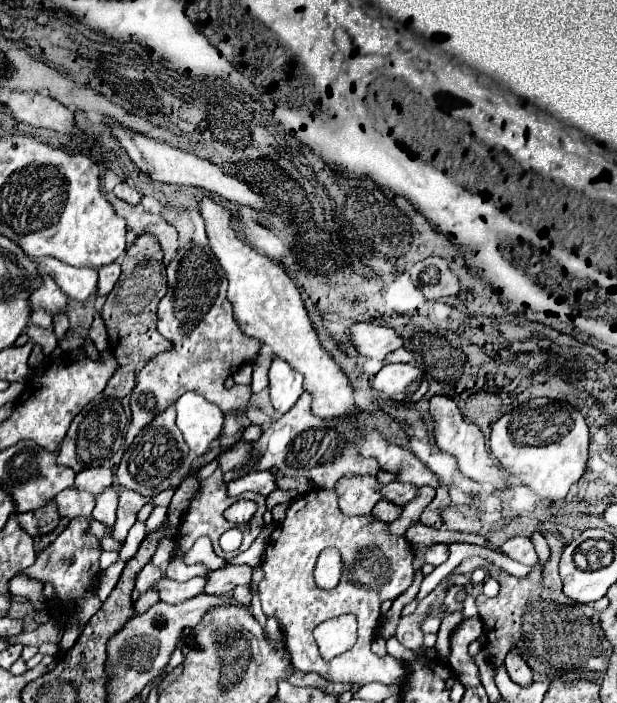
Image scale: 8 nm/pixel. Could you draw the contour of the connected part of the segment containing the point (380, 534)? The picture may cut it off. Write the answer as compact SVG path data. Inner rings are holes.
M314 488L302 496L298 496L296 500L290 502L288 512L284 522L280 522L276 526L276 530L270 536L268 548L266 548L266 560L262 564L264 568L264 580L260 582L260 600L262 600L262 610L266 616L274 616L282 630L284 630L284 644L286 650L292 656L292 664L302 670L302 672L316 672L322 674L322 678L330 680L330 682L340 682L340 684L370 684L370 682L382 682L382 684L400 684L406 668L400 668L400 662L390 658L390 656L376 656L370 650L370 644L374 640L374 632L380 626L380 604L384 600L394 600L396 596L400 596L402 592L406 592L412 584L414 578L414 568L412 568L412 560L414 560L414 552L408 544L408 540L404 536L394 536L388 530L388 524L382 520L376 520L374 516L366 514L366 516L346 516L338 510L338 494L336 490L322 490L322 488ZM324 548L338 548L342 562L346 566L346 570L342 570L342 578L340 584L334 590L320 590L314 584L312 578L312 568L316 564L318 554ZM340 614L356 614L358 618L358 640L352 646L352 650L348 650L346 654L332 658L330 662L326 662L320 652L318 646L314 642L312 630L332 618L332 616L340 616Z

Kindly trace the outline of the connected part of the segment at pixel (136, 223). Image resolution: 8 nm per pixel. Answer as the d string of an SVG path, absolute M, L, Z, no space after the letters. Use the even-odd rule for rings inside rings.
M106 194L106 198L114 206L114 210L126 220L126 228L130 232L134 232L136 236L152 234L160 242L164 252L164 265L168 266L174 252L178 250L178 232L174 230L174 226L170 226L162 214L152 214L144 210L142 204L136 204L136 206L126 204L114 194Z

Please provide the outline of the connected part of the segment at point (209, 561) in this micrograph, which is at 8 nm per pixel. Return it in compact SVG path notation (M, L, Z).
M198 538L196 544L194 544L186 554L182 554L180 558L182 558L188 566L190 566L190 564L204 564L210 572L216 570L216 568L222 568L222 566L226 564L220 556L214 554L212 544L210 544L208 538Z

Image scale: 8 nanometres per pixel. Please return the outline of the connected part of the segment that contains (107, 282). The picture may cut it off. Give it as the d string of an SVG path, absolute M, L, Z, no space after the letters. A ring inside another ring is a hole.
M112 262L112 264L106 264L98 270L100 274L100 280L98 280L98 294L108 294L112 290L112 286L118 282L118 276L120 276L120 264L118 262Z

